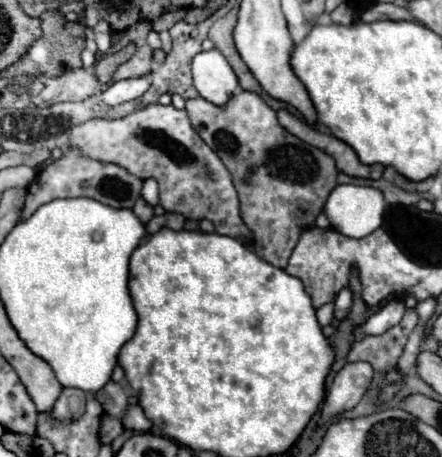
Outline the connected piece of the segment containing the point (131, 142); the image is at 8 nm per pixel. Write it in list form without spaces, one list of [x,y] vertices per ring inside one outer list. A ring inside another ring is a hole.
[[[148,104],[124,118],[92,118],[70,130],[70,146],[92,160],[118,164],[142,180],[156,178],[160,184],[160,206],[166,212],[180,212],[194,220],[208,218],[214,222],[218,234],[232,236],[246,246],[252,244],[252,234],[240,218],[232,176],[192,128],[186,110],[176,110],[172,104]]]

